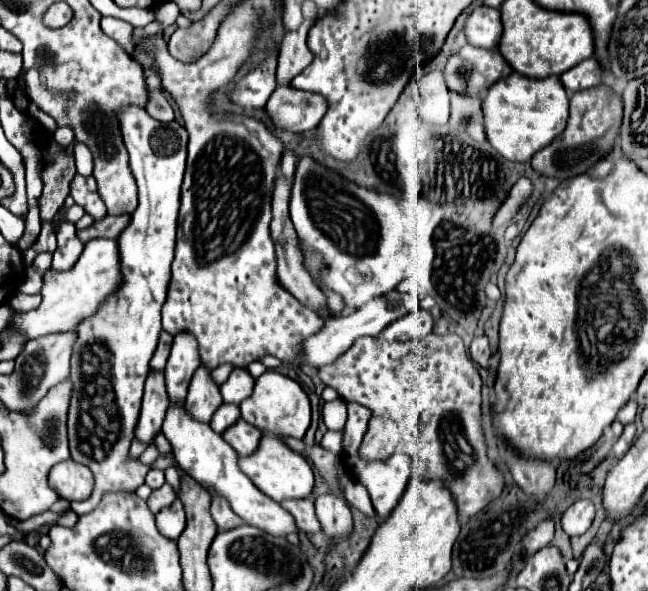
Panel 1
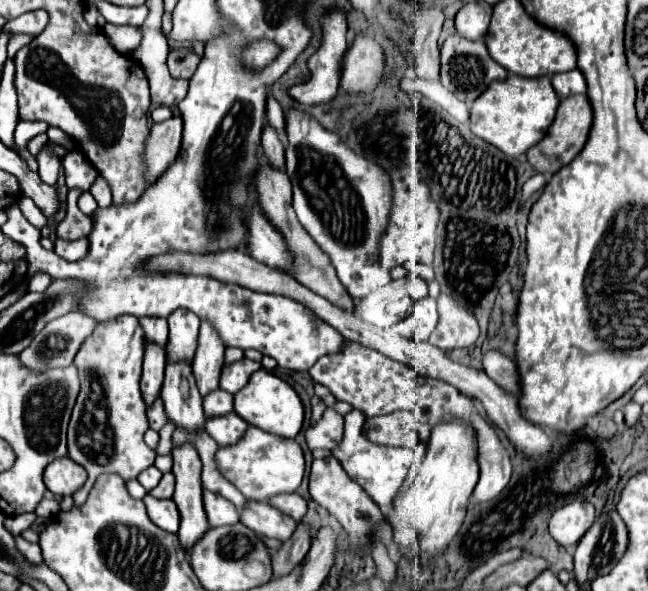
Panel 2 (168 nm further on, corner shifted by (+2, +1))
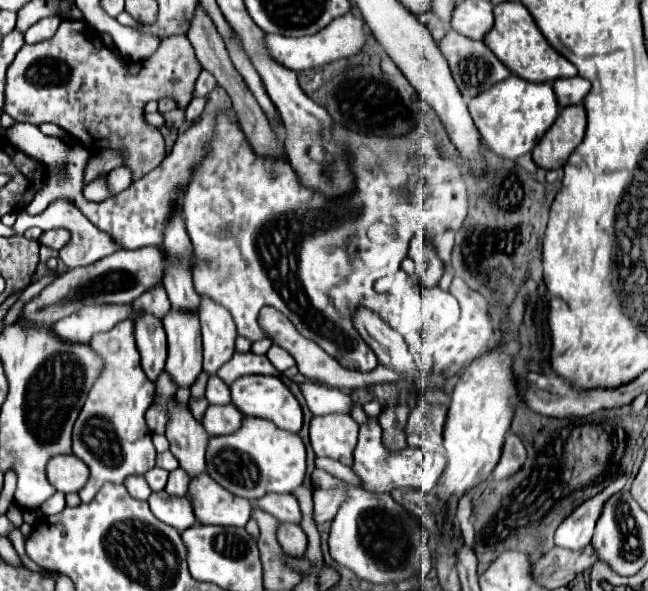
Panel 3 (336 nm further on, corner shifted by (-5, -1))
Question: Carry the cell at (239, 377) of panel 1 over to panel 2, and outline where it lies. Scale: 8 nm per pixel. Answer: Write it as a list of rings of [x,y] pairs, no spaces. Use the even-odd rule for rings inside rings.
[[[241,358],[239,362],[227,364],[227,366],[223,366],[221,384],[219,384],[219,386],[221,386],[223,390],[235,394],[235,392],[239,392],[239,390],[247,384],[249,376],[251,376],[255,370],[259,370],[259,368],[261,368],[261,362],[253,362],[253,360],[247,360],[247,358]]]

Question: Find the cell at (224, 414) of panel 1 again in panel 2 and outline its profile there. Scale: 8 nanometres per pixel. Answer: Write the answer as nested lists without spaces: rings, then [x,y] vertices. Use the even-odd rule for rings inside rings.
[[[221,388],[209,392],[209,396],[203,396],[203,410],[205,416],[223,416],[233,412],[233,394]]]

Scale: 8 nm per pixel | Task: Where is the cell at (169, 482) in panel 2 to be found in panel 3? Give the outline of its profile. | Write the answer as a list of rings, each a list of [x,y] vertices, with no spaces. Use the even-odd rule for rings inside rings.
[[[176,468],[174,472],[170,472],[170,478],[168,478],[168,484],[166,484],[164,490],[166,490],[170,496],[186,496],[188,484],[190,484],[188,474],[184,474],[184,470]]]

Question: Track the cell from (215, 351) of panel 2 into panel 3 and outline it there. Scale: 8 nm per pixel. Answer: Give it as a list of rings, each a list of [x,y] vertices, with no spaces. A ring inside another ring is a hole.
[[[202,298],[198,316],[204,342],[204,372],[208,376],[216,376],[218,368],[234,354],[234,340],[238,336],[236,326],[228,310],[216,306],[210,298]]]

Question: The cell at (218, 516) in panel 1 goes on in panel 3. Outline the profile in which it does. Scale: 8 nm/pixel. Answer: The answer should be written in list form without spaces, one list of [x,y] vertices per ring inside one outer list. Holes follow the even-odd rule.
[[[202,474],[196,482],[190,482],[190,494],[196,498],[192,504],[200,524],[246,526],[250,520],[252,504],[244,498],[228,494],[228,490],[218,486],[208,474]]]

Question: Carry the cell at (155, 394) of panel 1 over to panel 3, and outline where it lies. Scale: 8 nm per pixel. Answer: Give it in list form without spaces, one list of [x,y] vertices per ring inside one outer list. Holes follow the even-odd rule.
[[[146,314],[136,316],[136,344],[142,356],[144,374],[148,374],[150,380],[156,380],[164,372],[168,356],[162,322],[156,322],[156,318],[148,318]]]

